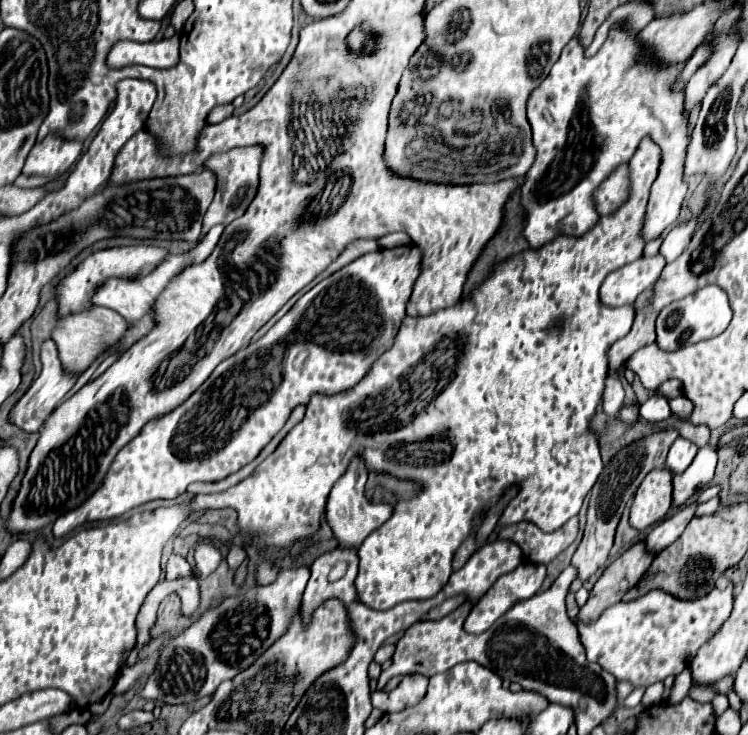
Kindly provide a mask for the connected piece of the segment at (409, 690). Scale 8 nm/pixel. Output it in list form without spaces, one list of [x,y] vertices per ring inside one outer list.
[[[406,675],[402,677],[402,681],[398,683],[396,689],[392,689],[390,693],[386,691],[372,691],[370,693],[370,701],[376,709],[384,711],[384,713],[398,712],[400,709],[406,709],[408,705],[416,705],[424,693],[426,693],[426,685],[428,679],[422,675]]]

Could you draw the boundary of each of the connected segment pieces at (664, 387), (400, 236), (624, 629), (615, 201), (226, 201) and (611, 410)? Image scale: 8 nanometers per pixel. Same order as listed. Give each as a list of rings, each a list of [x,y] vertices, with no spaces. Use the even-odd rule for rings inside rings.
[[[670,379],[670,381],[664,381],[664,383],[656,389],[656,393],[662,395],[662,397],[666,397],[666,399],[672,399],[672,397],[682,395],[682,385],[680,385],[680,381]]]
[[[390,233],[390,235],[384,235],[380,237],[378,245],[380,249],[392,249],[392,247],[402,247],[402,245],[410,245],[410,237],[406,233]]]
[[[732,585],[726,589],[712,589],[702,599],[690,603],[664,591],[648,591],[630,603],[620,601],[612,605],[596,621],[576,621],[576,627],[588,661],[598,663],[618,677],[618,681],[630,681],[634,687],[648,687],[656,681],[664,681],[668,675],[682,673],[692,657],[696,657],[698,649],[728,619],[730,611]]]
[[[622,163],[606,181],[600,183],[592,195],[598,215],[612,215],[612,211],[616,211],[628,199],[628,191],[628,163]]]
[[[238,147],[226,153],[216,153],[210,155],[204,161],[204,167],[208,171],[212,171],[216,175],[216,195],[212,205],[208,207],[204,221],[202,221],[202,235],[200,241],[204,239],[204,235],[218,223],[228,225],[230,221],[238,219],[250,205],[250,201],[256,195],[258,189],[258,169],[260,169],[260,147]]]
[[[608,377],[606,379],[606,387],[604,387],[604,395],[602,395],[602,411],[606,415],[616,415],[618,409],[624,403],[624,389],[620,379]]]

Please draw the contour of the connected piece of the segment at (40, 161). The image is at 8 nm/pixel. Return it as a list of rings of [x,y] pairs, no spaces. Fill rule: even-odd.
[[[58,133],[46,135],[32,147],[28,159],[24,163],[24,175],[46,175],[52,177],[56,173],[66,173],[82,153],[82,141],[64,139]]]

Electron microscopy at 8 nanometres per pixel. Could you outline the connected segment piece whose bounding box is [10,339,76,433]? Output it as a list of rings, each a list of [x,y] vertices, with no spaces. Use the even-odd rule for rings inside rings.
[[[45,341],[41,347],[40,360],[42,363],[42,373],[38,375],[38,379],[30,385],[30,389],[22,395],[22,399],[16,403],[16,407],[10,413],[10,423],[14,423],[16,427],[20,427],[26,433],[36,433],[44,419],[50,415],[50,411],[56,407],[56,403],[72,389],[72,385],[76,383],[76,379],[72,377],[72,381],[68,381],[68,377],[64,377],[64,369],[60,357],[58,357],[58,345],[56,341]]]

